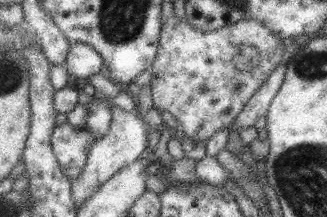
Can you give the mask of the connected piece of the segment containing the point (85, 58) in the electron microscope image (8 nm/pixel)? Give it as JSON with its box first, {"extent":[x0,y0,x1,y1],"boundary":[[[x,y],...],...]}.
{"extent":[64,43,104,78],"boundary":[[[75,43],[68,47],[64,66],[69,75],[86,78],[89,75],[104,73],[103,59],[85,43]]]}

